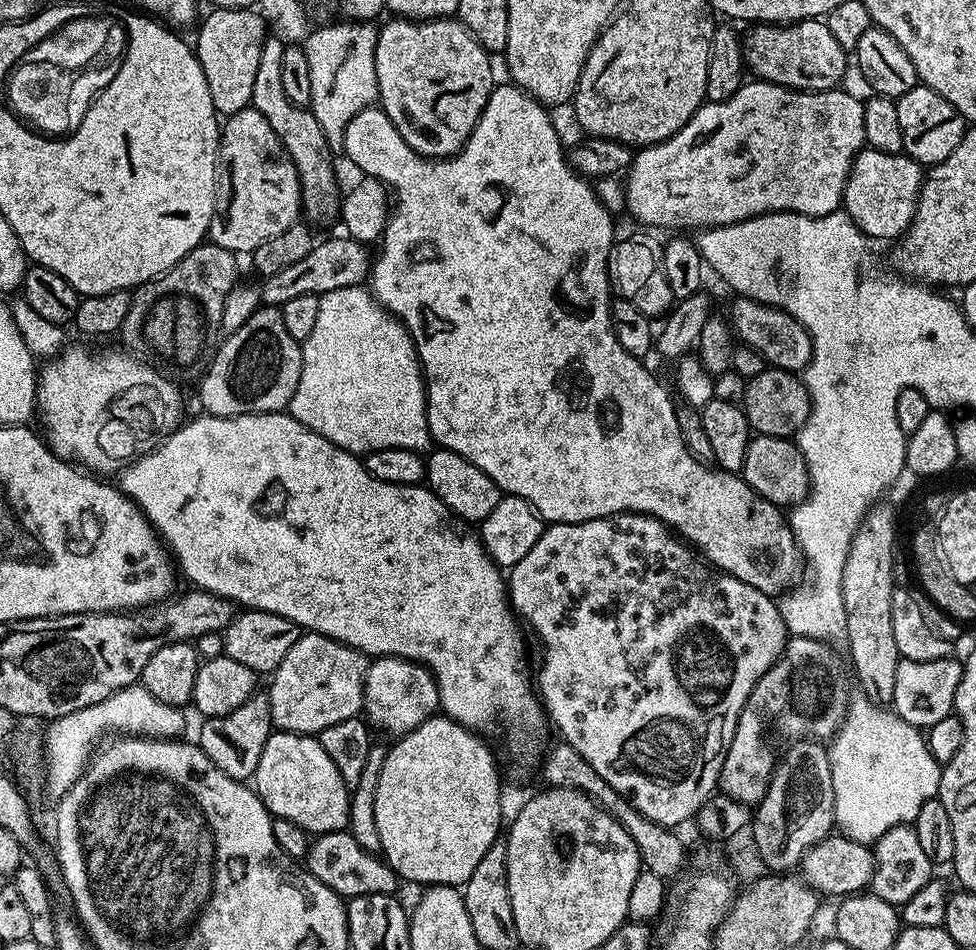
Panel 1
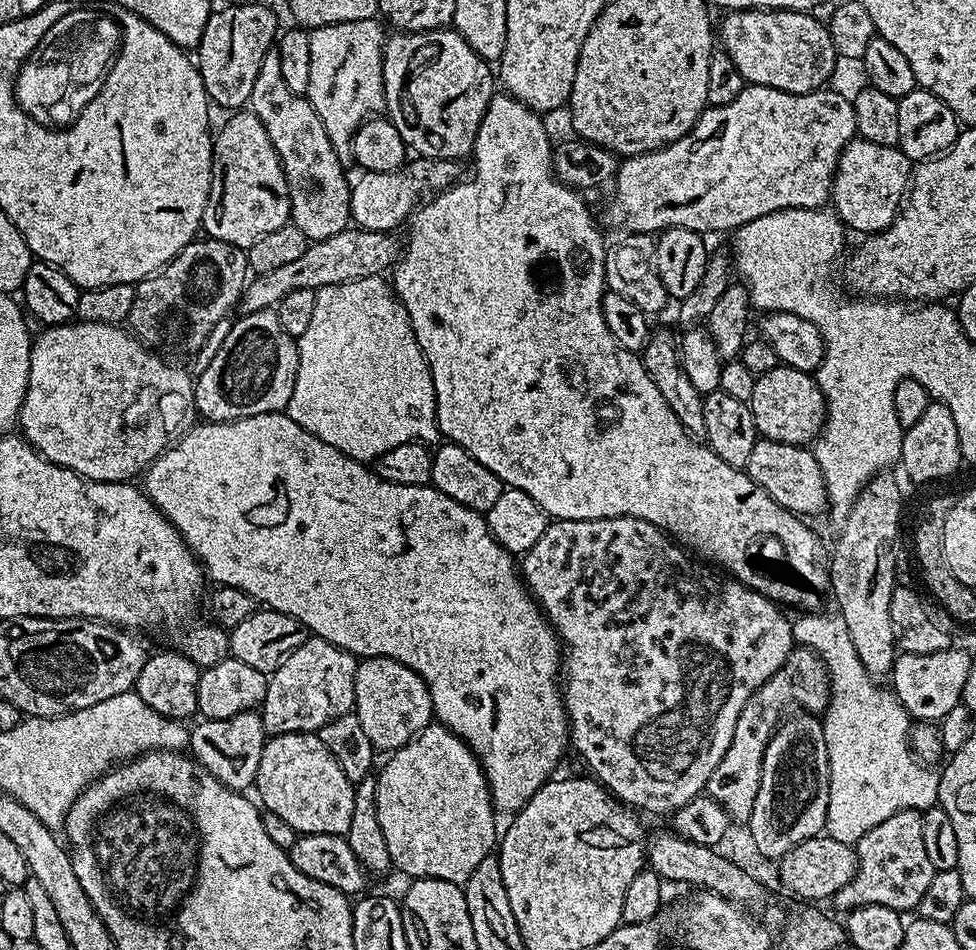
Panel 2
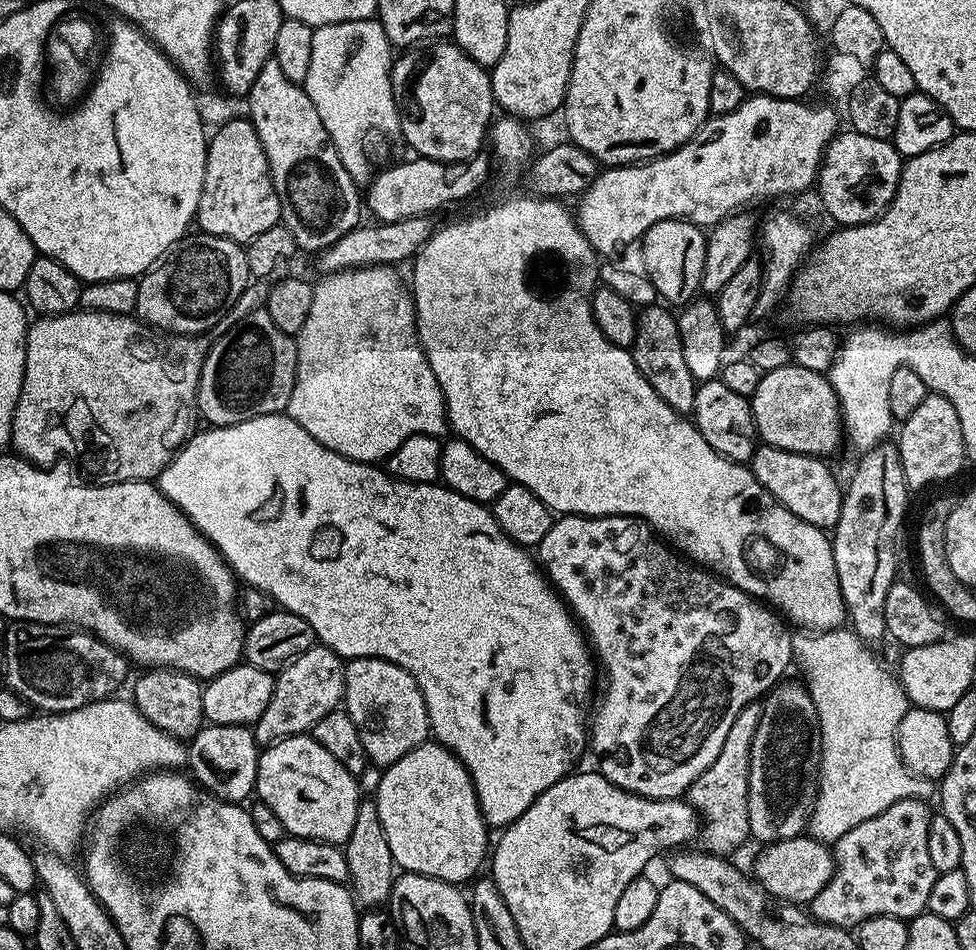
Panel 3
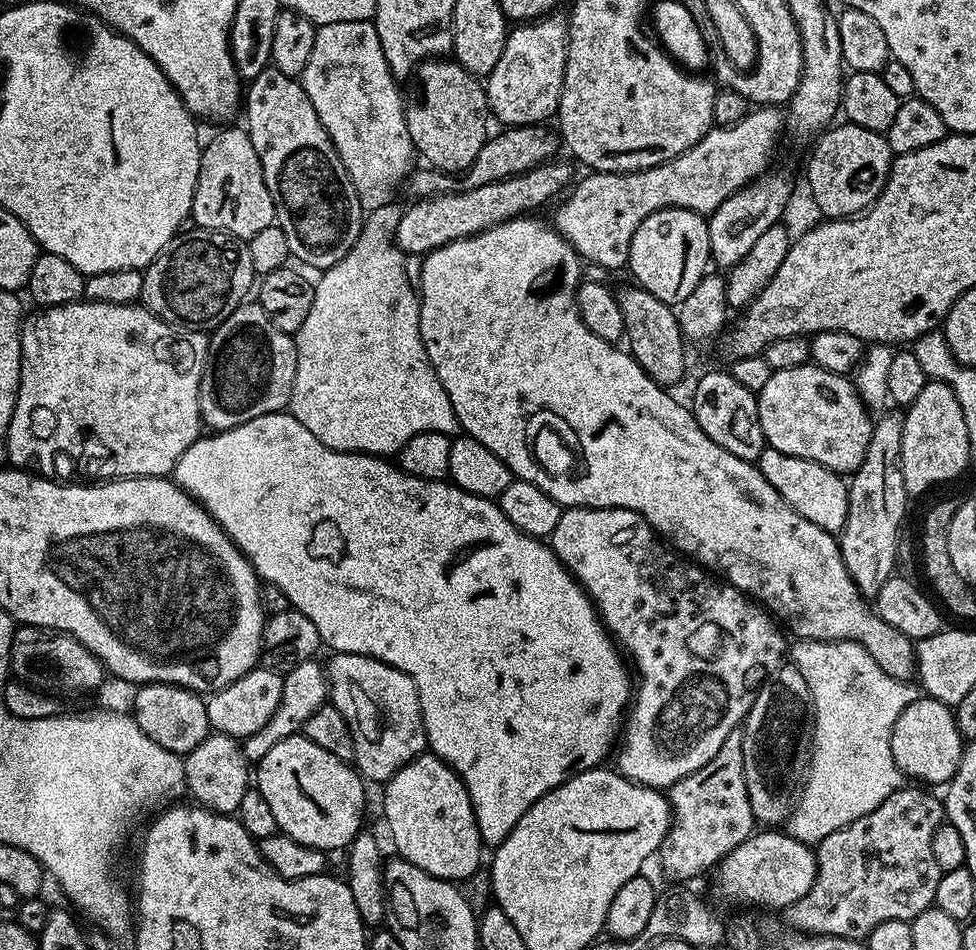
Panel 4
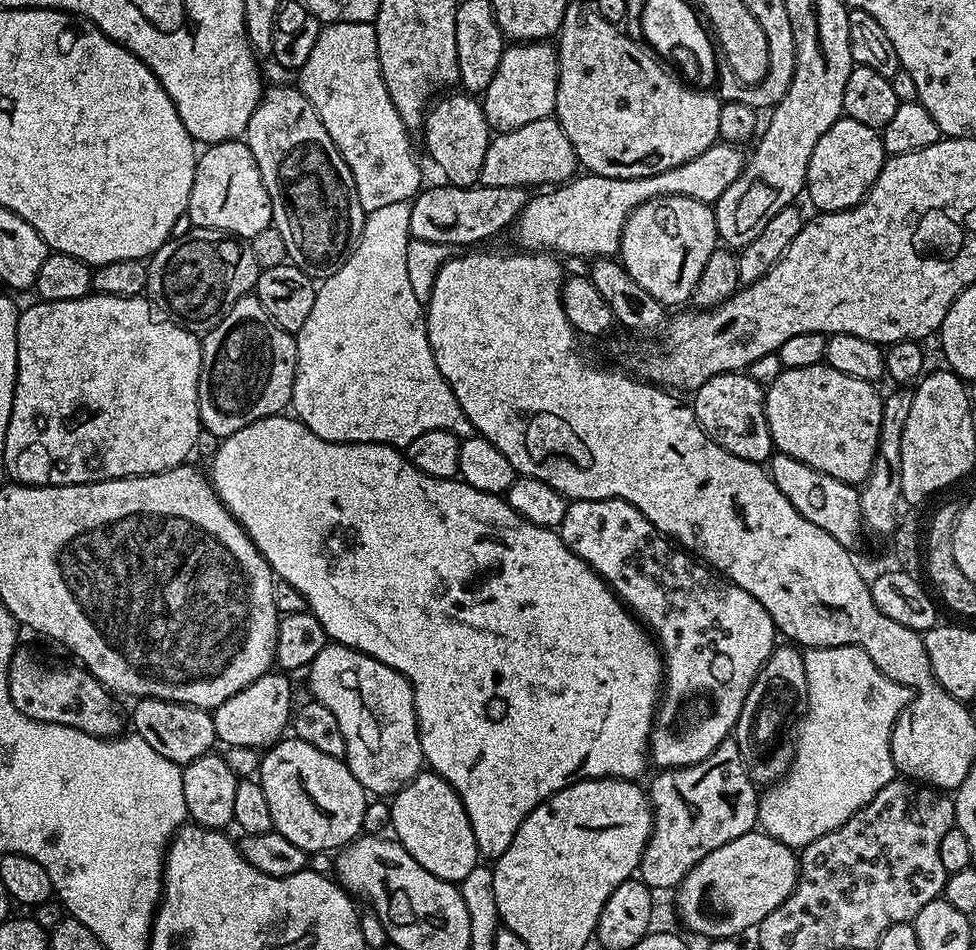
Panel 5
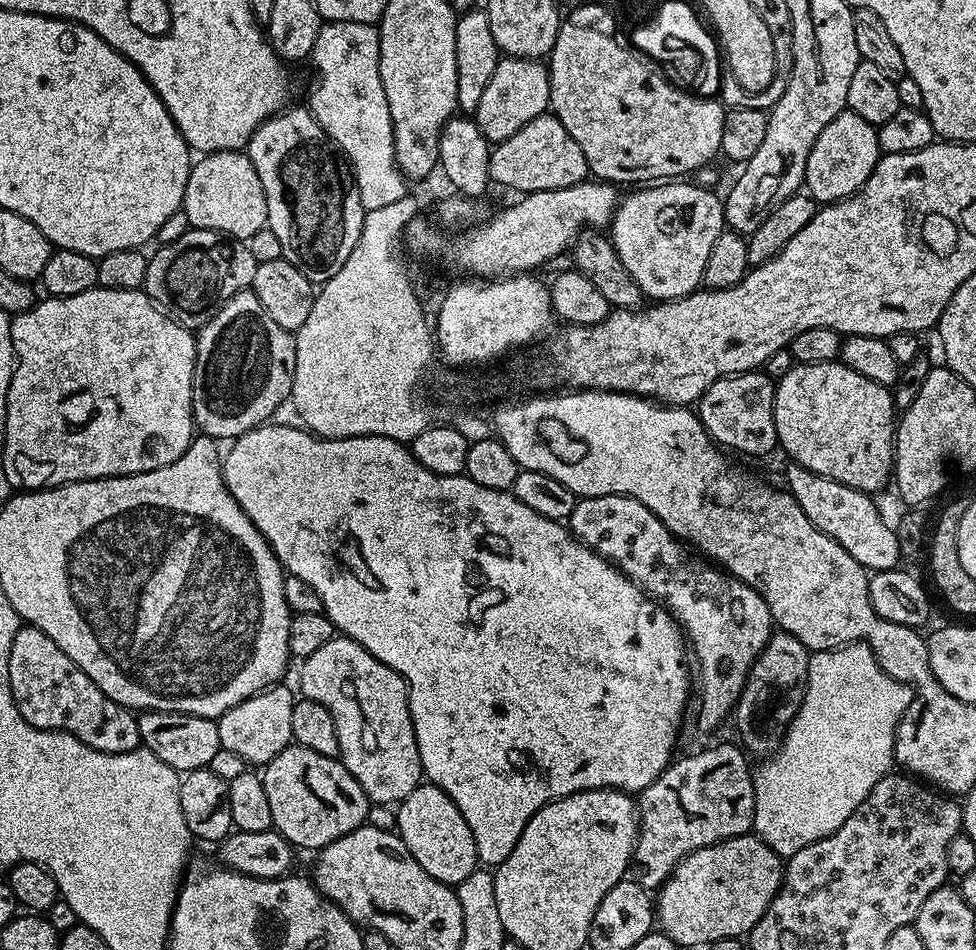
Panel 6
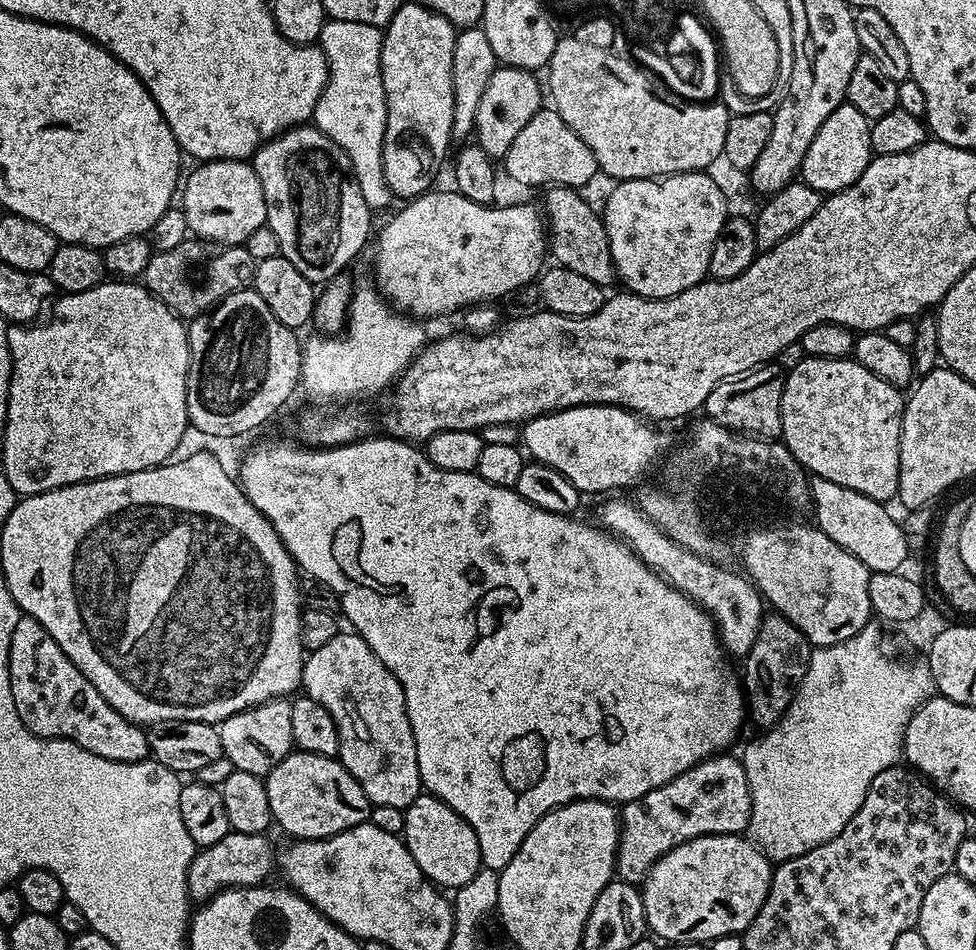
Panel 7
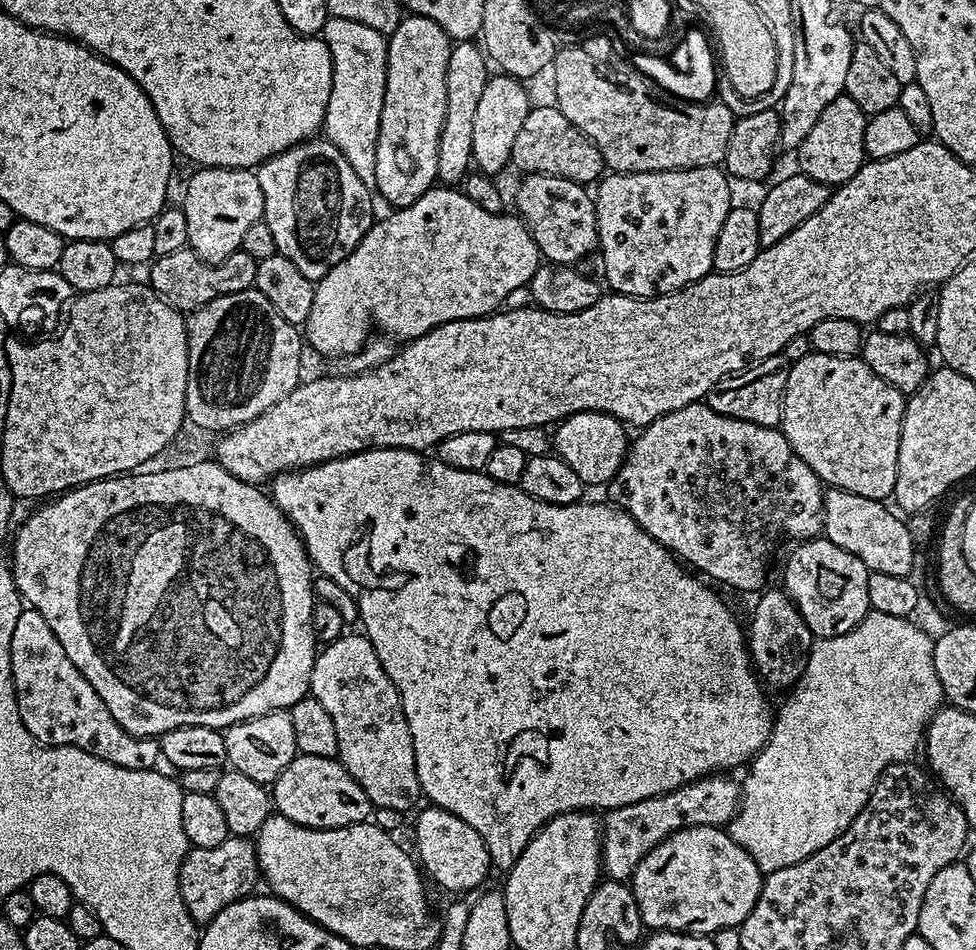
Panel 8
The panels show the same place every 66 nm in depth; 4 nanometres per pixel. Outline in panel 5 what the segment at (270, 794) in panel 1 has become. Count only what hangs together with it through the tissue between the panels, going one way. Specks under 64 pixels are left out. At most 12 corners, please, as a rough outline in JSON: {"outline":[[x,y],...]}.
{"outline":[[284,738],[258,779],[303,852],[361,835],[369,797],[344,760]]}

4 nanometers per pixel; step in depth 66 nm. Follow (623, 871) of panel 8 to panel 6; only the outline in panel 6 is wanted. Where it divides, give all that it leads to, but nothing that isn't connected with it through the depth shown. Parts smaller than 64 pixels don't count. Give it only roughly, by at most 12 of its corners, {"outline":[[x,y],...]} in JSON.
{"outline":[[733,744],[673,759],[638,793],[634,860],[659,889],[681,858],[756,819]]}

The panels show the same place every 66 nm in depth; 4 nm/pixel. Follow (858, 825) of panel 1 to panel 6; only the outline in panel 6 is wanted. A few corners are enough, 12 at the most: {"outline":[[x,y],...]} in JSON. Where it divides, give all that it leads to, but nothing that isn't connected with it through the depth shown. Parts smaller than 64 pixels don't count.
{"outline":[[863,642],[811,653],[802,706],[755,769],[781,858],[893,771],[914,693]]}

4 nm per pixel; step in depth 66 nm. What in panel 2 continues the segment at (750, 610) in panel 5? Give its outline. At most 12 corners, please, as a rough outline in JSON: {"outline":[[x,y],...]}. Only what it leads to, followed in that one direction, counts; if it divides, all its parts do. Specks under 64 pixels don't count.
{"outline":[[633,516],[522,579],[617,800],[707,789],[794,627]]}

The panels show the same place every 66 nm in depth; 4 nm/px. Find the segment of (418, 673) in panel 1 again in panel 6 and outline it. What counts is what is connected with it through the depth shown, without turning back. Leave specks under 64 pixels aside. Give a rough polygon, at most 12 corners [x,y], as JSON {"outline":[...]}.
{"outline":[[333,635],[299,695],[338,726],[340,763],[373,805],[422,782],[408,683]]}

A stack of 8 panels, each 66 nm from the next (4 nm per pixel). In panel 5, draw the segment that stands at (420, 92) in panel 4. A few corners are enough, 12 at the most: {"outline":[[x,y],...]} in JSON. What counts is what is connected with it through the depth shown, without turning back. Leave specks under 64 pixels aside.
{"outline":[[460,90],[429,107],[428,156],[459,188],[479,185],[490,125]]}

